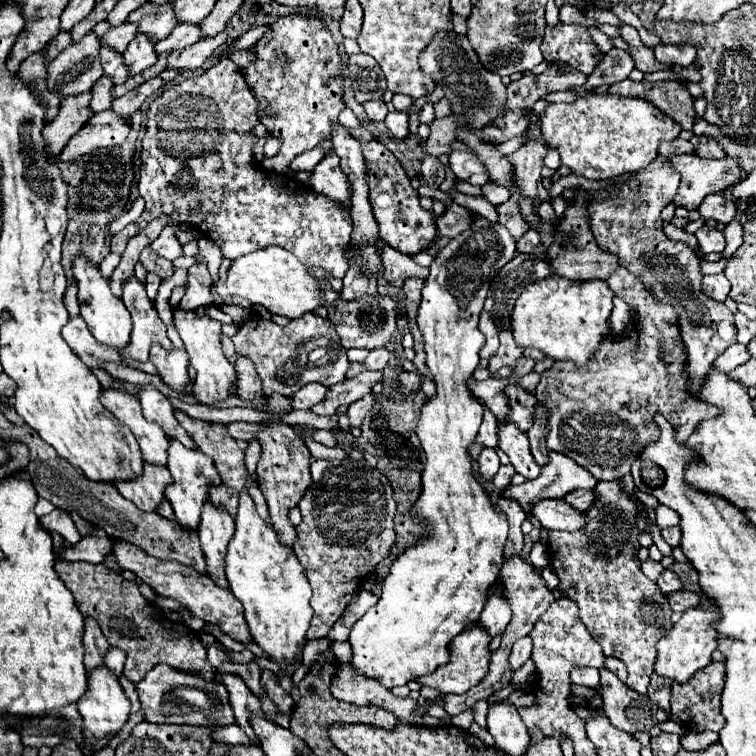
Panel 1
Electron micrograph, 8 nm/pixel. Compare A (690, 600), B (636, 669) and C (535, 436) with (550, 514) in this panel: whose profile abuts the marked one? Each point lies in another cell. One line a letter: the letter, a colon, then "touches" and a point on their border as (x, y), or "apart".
A: apart
B: touches (568, 529)
C: apart

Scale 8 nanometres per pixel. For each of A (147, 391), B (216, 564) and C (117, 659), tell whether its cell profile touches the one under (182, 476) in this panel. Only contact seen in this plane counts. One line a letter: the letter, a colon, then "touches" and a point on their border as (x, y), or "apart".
A: touches (183, 444)
B: touches (200, 516)
C: apart

